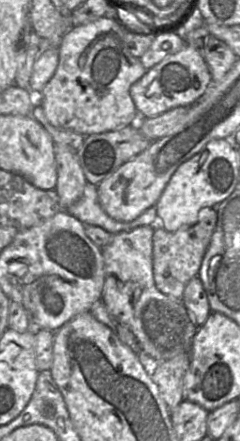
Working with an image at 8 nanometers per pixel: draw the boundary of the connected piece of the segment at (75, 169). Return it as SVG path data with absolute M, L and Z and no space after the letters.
M55 147L57 170L56 191L63 210L78 201L83 195L86 177L76 151L67 147Z

